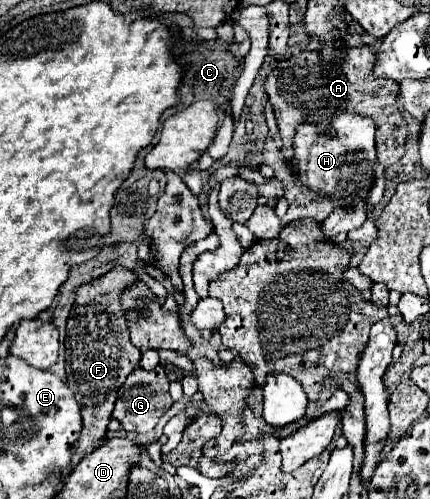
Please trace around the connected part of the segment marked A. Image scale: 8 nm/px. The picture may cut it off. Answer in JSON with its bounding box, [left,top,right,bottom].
[265,47,407,173]

